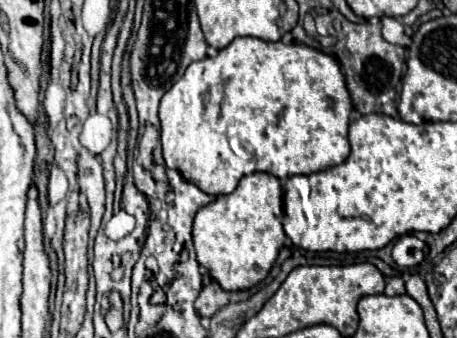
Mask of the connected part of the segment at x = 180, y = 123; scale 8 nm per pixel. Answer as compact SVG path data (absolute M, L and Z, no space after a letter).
M236 37L228 47L220 49L216 57L206 57L202 61L194 61L184 77L172 85L172 89L166 91L166 95L160 101L160 123L162 123L162 149L164 149L164 161L166 167L178 169L184 177L198 185L204 193L208 195L226 195L232 193L238 187L238 181L244 175L250 175L254 171L264 171L270 173L278 179L286 179L292 175L308 175L314 171L322 171L334 165L340 165L348 155L350 155L350 143L348 143L348 123L350 123L350 111L353 110L352 101L350 101L350 92L344 81L344 75L336 63L334 57L320 53L316 49L310 49L306 45L284 45L284 43L268 43L260 41L256 37Z

